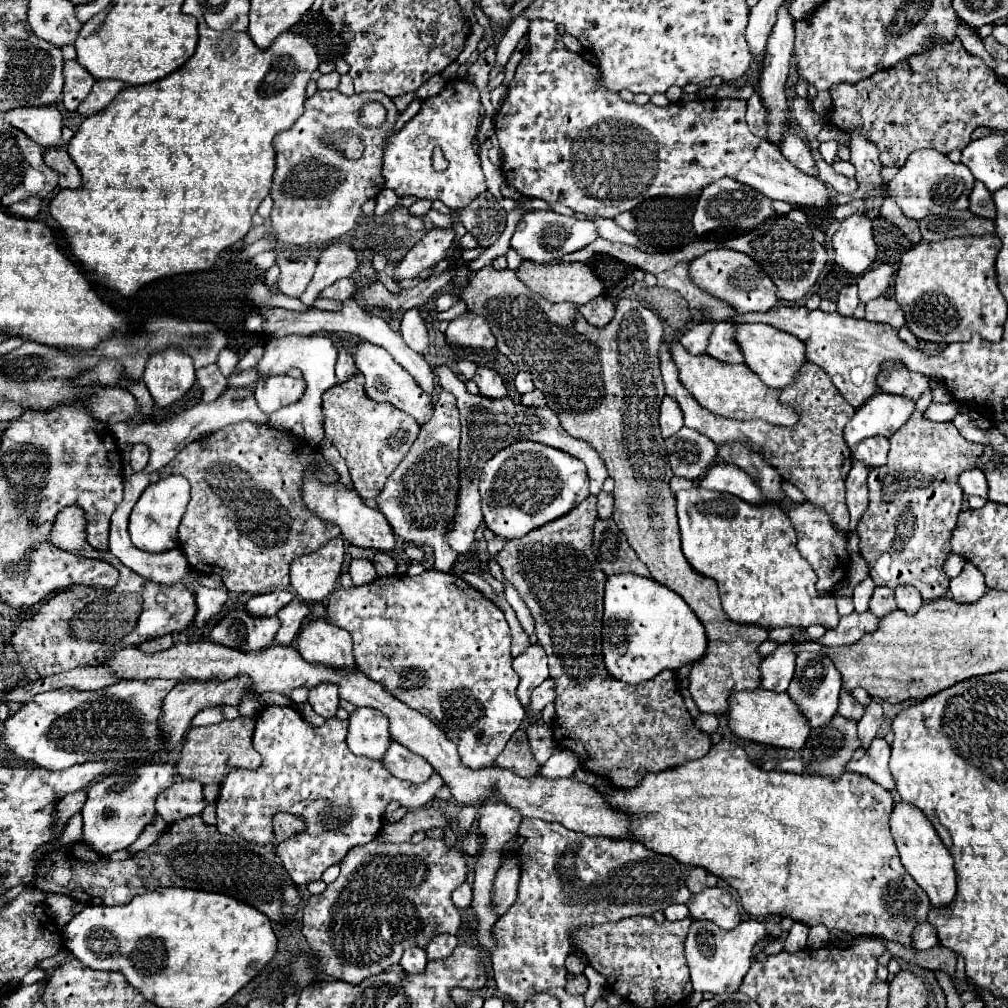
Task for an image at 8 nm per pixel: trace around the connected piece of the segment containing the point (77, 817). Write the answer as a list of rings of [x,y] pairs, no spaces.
[[[74,814],[68,822],[68,826],[64,828],[62,836],[58,842],[74,842],[74,840],[80,840],[82,838],[82,814]]]

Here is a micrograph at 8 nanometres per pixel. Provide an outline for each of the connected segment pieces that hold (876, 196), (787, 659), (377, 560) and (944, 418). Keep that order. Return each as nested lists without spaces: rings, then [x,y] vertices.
[[[848,132],[850,136],[850,162],[856,166],[858,190],[854,194],[839,194],[831,200],[838,204],[847,204],[852,200],[862,199],[866,202],[866,214],[870,218],[880,216],[882,200],[888,198],[888,182],[882,180],[880,170],[882,164],[878,160],[878,148],[866,138],[858,138],[858,134]]]
[[[808,628],[806,636],[792,638],[790,642],[780,644],[772,654],[768,654],[762,662],[762,688],[772,692],[786,692],[790,686],[790,680],[794,676],[794,664],[796,664],[796,650],[794,646],[808,640],[820,640],[826,630],[822,628]]]
[[[376,552],[374,558],[370,560],[378,572],[378,576],[388,576],[388,574],[396,574],[396,562],[388,552]]]
[[[932,402],[926,412],[924,412],[924,418],[932,420],[932,422],[948,422],[954,418],[954,414],[958,414],[956,406],[954,404],[938,404],[938,402]]]

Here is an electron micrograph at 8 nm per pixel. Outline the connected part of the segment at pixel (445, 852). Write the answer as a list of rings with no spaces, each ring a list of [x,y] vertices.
[[[466,805],[462,808],[457,817],[460,836],[452,847],[446,846],[444,838],[424,838],[418,844],[392,844],[374,840],[366,846],[356,846],[350,850],[350,854],[346,854],[346,858],[340,862],[338,880],[328,884],[326,892],[310,896],[308,904],[304,906],[302,934],[306,936],[306,942],[316,958],[318,970],[336,980],[360,984],[362,980],[396,966],[406,948],[426,948],[426,942],[430,942],[434,934],[456,934],[462,924],[462,914],[452,904],[452,892],[466,880],[468,874],[466,858],[458,843],[463,840],[463,834],[472,827],[477,816],[476,806]]]

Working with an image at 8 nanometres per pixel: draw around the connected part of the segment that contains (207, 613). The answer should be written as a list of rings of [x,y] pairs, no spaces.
[[[196,574],[190,580],[192,580],[190,588],[194,590],[196,604],[198,604],[198,614],[196,614],[194,624],[198,628],[204,628],[226,606],[226,602],[228,602],[228,590],[224,586],[222,588],[204,588],[204,586],[198,584]]]

